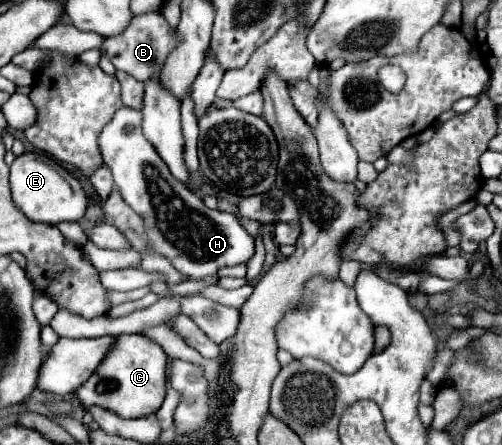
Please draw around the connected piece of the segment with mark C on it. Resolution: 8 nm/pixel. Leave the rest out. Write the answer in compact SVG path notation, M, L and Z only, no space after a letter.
M120 335L96 373L80 389L76 389L76 397L86 409L90 405L100 405L124 419L152 415L160 409L166 397L166 365L168 355L146 335Z

